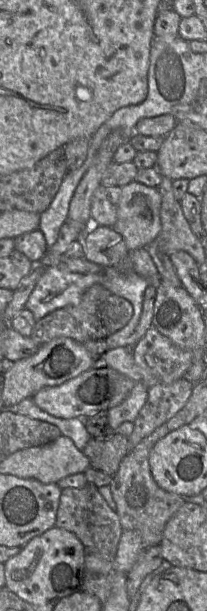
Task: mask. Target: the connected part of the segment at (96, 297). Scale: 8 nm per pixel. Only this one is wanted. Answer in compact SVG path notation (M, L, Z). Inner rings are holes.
M100 284L91 286L78 304L54 310L37 320L30 338L37 346L60 337L68 337L79 343L105 338L123 328L133 315L133 306L124 297L111 293Z

